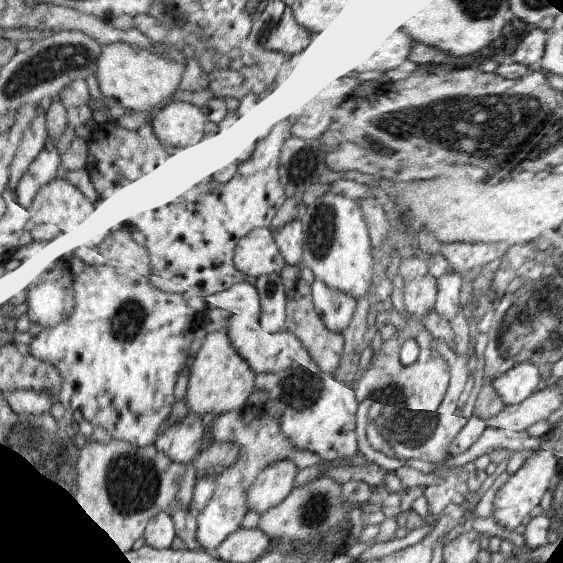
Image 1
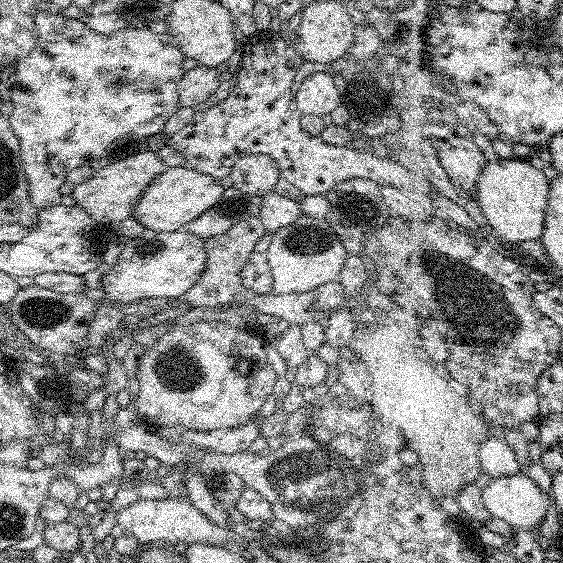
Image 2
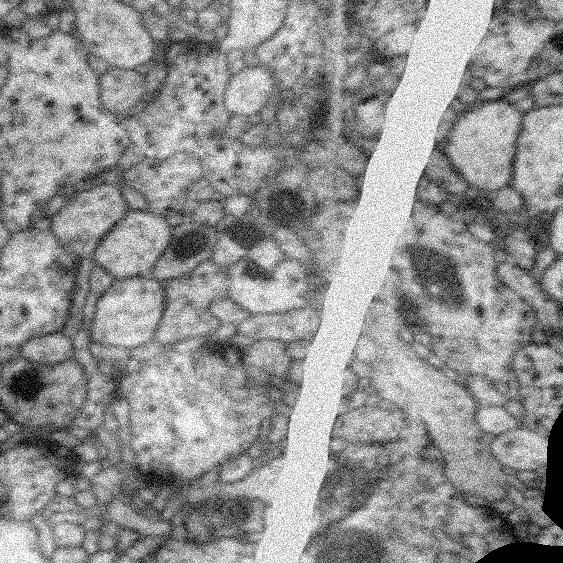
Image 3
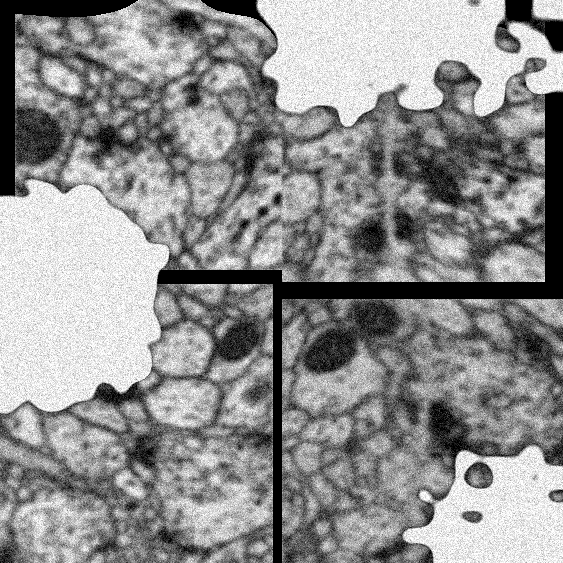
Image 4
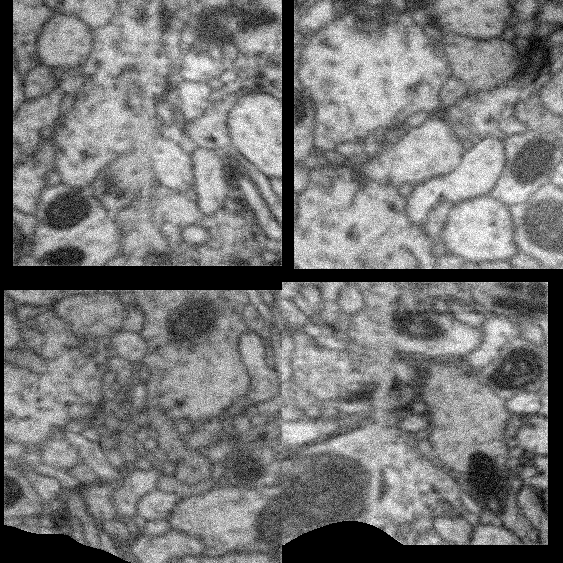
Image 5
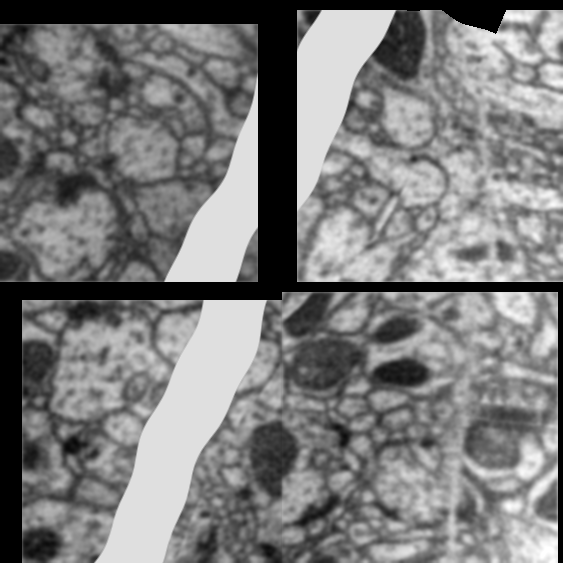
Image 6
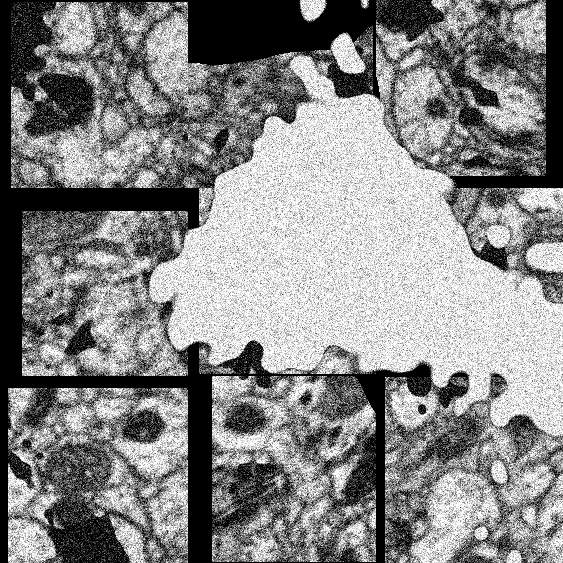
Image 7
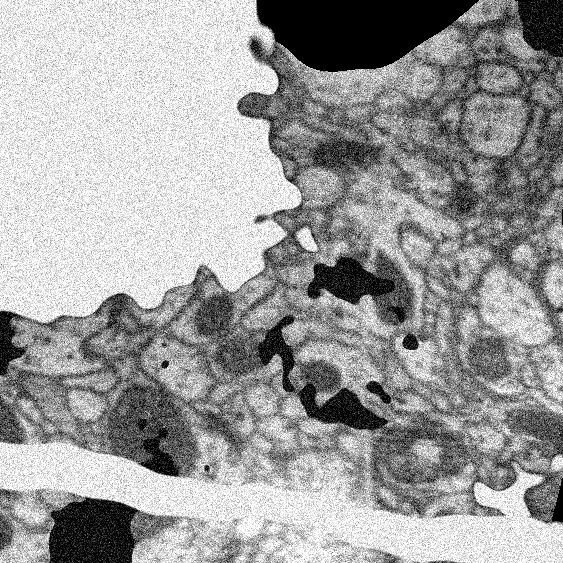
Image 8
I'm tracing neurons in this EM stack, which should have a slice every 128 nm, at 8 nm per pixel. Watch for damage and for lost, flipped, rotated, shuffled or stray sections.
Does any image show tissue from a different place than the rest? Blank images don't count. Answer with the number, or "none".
none

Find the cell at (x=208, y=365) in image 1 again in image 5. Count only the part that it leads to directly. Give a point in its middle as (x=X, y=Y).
(x=421, y=154)

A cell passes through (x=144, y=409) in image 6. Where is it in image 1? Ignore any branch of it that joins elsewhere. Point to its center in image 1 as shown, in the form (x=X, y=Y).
(x=223, y=514)

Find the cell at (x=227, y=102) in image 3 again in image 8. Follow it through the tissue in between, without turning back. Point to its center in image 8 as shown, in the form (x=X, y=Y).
(x=317, y=187)

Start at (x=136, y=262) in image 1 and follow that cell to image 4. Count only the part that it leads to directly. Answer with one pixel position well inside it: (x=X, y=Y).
(x=210, y=187)

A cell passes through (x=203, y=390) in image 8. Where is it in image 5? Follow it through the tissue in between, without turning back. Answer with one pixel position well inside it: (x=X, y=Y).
(x=483, y=229)

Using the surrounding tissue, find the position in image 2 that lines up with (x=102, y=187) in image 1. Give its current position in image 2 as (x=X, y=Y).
(x=239, y=54)

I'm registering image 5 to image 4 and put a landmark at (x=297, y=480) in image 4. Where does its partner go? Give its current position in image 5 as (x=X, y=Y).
(x=276, y=331)

